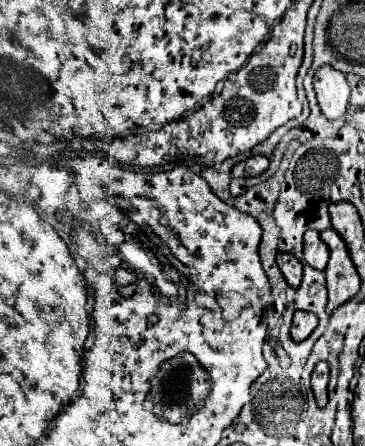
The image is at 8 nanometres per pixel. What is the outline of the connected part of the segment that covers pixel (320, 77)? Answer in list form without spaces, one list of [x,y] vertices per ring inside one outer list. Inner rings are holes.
[[[323,66],[315,72],[313,86],[317,92],[319,108],[327,120],[345,116],[349,106],[349,84],[343,72],[337,72],[331,66]]]

